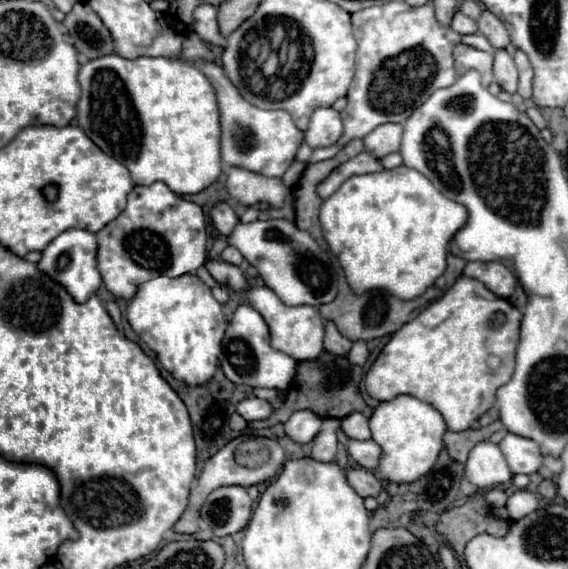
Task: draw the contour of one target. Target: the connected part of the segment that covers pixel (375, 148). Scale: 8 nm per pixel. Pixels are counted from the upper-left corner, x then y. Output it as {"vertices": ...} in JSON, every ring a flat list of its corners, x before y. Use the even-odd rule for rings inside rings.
{"vertices":[[381,124,363,138,365,150,375,158,399,152,401,134,403,134,403,124]]}

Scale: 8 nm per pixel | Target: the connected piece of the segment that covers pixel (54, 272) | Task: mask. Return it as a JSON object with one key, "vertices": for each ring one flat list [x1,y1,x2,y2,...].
{"vertices":[[79,228,65,230,59,234,45,250,41,250,41,260,37,262,37,268,47,274,51,280,61,284,75,302,85,302,89,296,93,296,101,286,101,274,97,274,97,240,95,234]]}

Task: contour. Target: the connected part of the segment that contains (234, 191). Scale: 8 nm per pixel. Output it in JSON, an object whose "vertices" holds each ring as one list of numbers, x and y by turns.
{"vertices":[[231,166,227,174,227,190,243,206,253,206,257,202,267,202,271,208,283,208,289,188,281,178,267,178,263,174]]}

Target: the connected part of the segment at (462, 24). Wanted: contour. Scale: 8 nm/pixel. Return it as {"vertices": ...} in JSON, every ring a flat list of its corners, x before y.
{"vertices":[[457,12,453,16,453,22,451,22,453,30,457,30,459,34,475,34,477,32,477,22,469,16,465,16,463,12]]}

